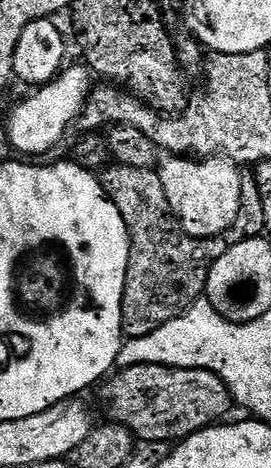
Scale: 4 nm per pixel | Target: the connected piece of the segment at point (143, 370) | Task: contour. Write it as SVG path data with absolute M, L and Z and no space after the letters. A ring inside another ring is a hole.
M154 363L125 365L101 389L105 411L109 414L106 416L126 427L141 443L176 444L204 427L220 424L229 407L234 406L229 386L202 367L164 367Z

